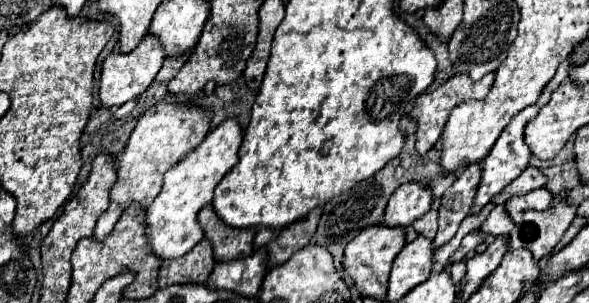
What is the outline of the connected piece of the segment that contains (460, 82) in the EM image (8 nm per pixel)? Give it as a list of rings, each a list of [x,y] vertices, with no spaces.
[[[492,72],[486,74],[486,76],[484,76],[482,80],[478,80],[478,82],[472,82],[472,78],[470,78],[468,74],[456,74],[454,78],[450,78],[448,82],[444,82],[438,90],[428,92],[428,94],[420,94],[420,96],[416,98],[416,104],[414,104],[412,112],[410,112],[410,118],[412,118],[412,120],[416,122],[416,126],[418,126],[418,130],[416,130],[416,152],[426,154],[426,152],[436,144],[436,140],[440,138],[440,132],[442,132],[442,128],[444,128],[444,124],[446,124],[446,120],[448,120],[450,110],[452,110],[454,106],[458,106],[460,102],[468,100],[468,98],[480,98],[480,100],[482,100],[482,98],[490,92],[492,82],[494,82],[494,74],[492,74]]]

